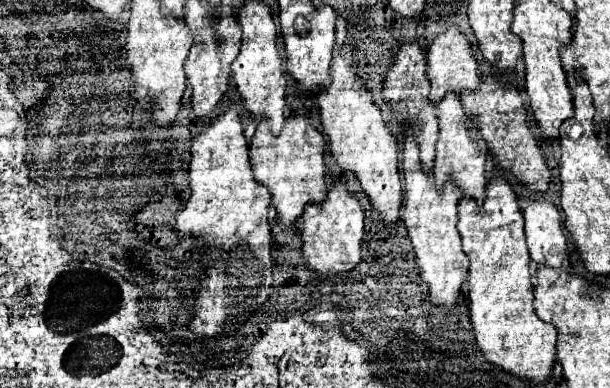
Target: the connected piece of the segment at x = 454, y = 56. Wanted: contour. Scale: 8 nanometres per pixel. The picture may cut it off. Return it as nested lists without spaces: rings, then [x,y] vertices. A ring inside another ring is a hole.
[[[450,27],[446,33],[438,35],[430,49],[426,51],[426,73],[428,79],[432,81],[430,89],[430,103],[442,101],[448,93],[460,95],[466,89],[478,89],[480,85],[480,75],[478,75],[478,63],[472,55],[472,45],[466,41],[466,37],[458,31],[458,27]]]

